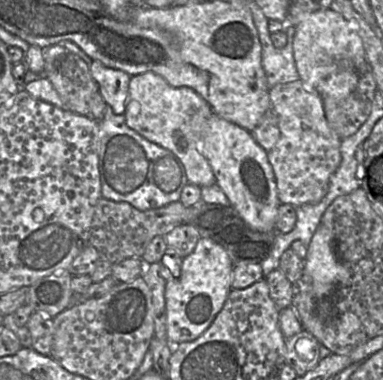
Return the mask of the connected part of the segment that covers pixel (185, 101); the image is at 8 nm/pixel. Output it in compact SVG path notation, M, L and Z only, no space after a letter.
M146 72L131 76L126 124L145 139L174 153L183 163L188 183L199 187L216 184L212 168L202 153L205 124L213 115L209 103L189 87L173 87L163 77Z

